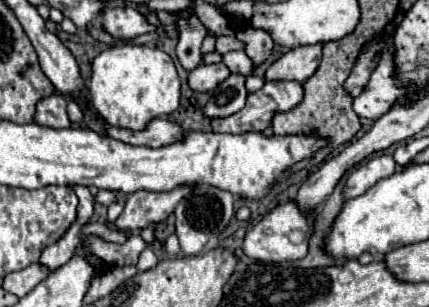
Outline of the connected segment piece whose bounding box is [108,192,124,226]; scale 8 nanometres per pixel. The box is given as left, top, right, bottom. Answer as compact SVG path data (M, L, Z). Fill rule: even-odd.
M116 192L118 194L118 202L114 202L114 204L110 204L108 206L108 224L110 226L114 226L114 220L122 214L122 210L124 210L124 194L122 192Z

